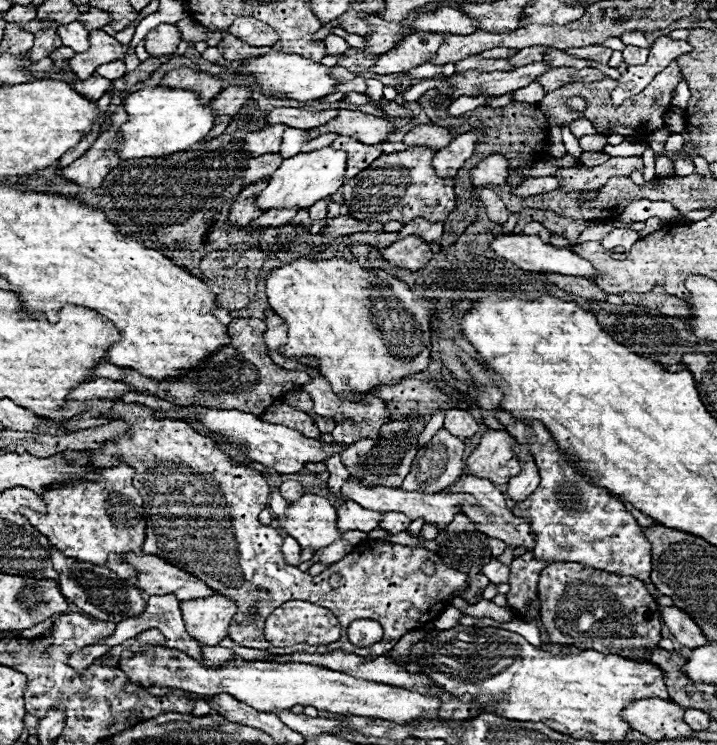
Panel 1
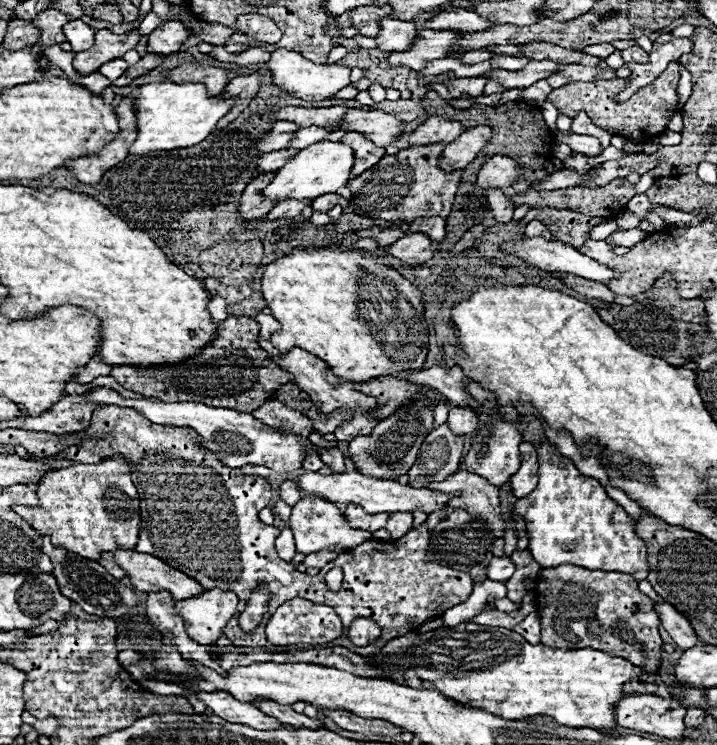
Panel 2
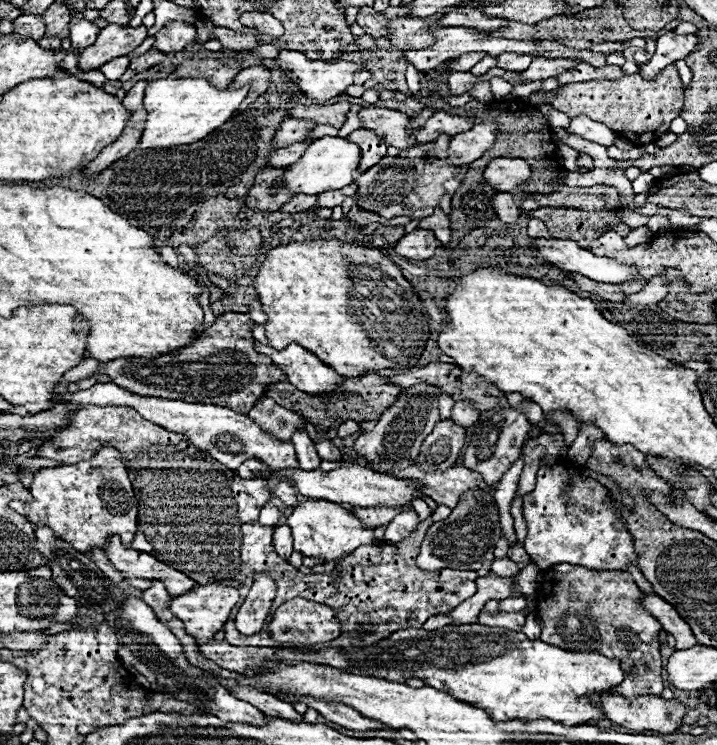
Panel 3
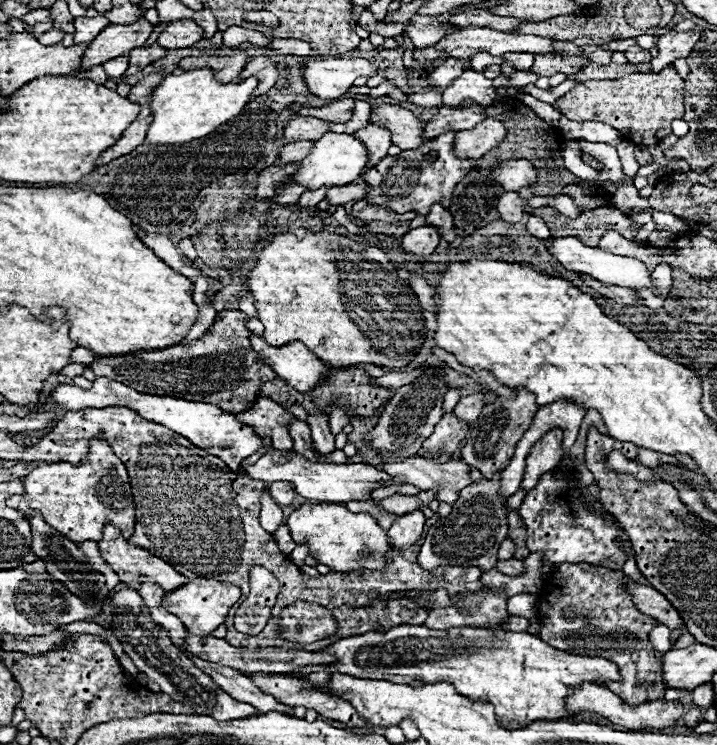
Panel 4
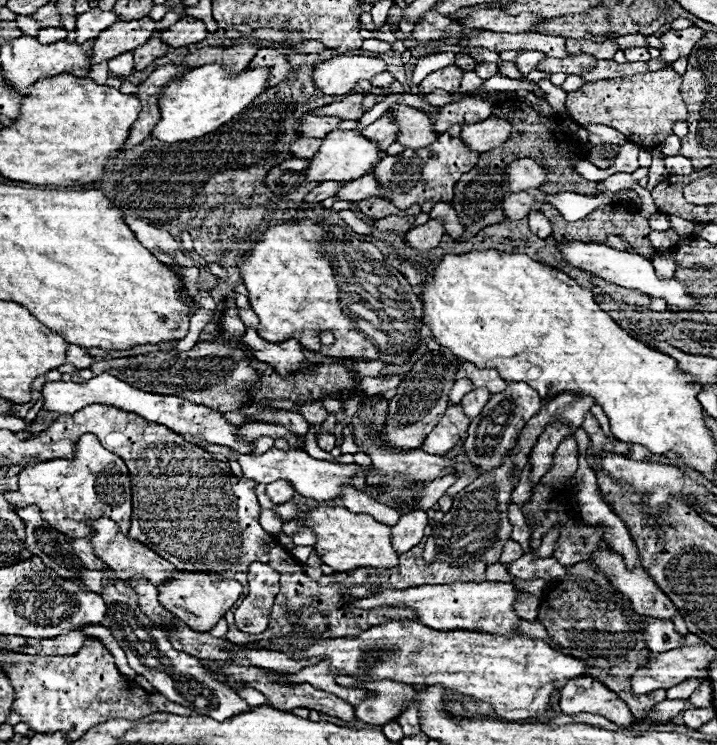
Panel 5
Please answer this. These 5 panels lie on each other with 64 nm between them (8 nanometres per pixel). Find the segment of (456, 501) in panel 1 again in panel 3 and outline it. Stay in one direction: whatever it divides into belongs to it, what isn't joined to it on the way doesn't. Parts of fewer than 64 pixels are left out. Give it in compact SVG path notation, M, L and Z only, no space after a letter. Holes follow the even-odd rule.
M342 466L336 468L332 472L322 472L322 470L284 470L284 472L270 472L270 474L280 474L280 476L288 476L294 480L296 490L302 496L314 498L314 500L328 500L334 504L352 504L352 506L360 506L360 508L384 508L384 506L408 506L412 504L416 498L426 498L424 494L420 494L420 486L414 480L400 480L394 476L386 476L386 474L378 474L372 472L364 466Z

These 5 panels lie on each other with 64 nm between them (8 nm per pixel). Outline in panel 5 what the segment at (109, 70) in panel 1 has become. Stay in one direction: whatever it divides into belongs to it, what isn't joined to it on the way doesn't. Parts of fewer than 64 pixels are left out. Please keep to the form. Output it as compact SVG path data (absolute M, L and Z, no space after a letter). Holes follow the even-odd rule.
M122 54L122 56L116 56L108 62L108 70L112 72L112 76L128 76L132 74L132 66L134 66L134 60L132 60L132 54Z

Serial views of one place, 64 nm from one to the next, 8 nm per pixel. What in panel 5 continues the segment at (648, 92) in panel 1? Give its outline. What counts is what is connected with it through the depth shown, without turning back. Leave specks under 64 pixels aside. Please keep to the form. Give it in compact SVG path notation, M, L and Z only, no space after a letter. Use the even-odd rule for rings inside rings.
M670 66L656 70L634 74L628 78L614 80L598 80L586 82L580 90L568 92L566 96L566 114L578 124L606 124L614 130L622 132L630 142L638 146L658 146L672 134L674 122L686 122L686 106L680 96L682 76L676 74Z

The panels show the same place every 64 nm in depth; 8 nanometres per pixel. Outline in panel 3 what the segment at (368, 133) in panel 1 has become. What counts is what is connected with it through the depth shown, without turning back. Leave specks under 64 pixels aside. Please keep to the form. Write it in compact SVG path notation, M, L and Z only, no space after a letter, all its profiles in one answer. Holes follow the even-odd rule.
M364 108L360 110L360 128L374 130L376 136L394 148L406 150L412 146L412 128L410 118L398 110L388 108Z

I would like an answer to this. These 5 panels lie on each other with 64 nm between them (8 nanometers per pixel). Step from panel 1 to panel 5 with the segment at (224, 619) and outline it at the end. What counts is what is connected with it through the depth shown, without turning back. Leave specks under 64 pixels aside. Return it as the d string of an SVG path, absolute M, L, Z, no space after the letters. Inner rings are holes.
M178 572L174 580L164 582L162 586L158 586L158 590L158 600L168 612L180 618L194 632L210 632L240 598L242 584L236 580L222 580L220 574L210 572Z

